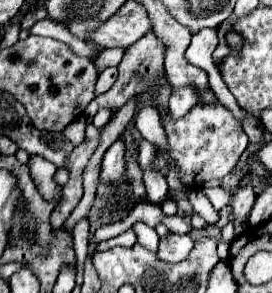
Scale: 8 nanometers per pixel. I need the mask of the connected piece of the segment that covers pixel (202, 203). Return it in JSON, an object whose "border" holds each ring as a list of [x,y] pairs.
{"border":[[[188,190],[186,196],[188,196],[194,212],[198,212],[208,224],[216,224],[218,222],[218,212],[212,208],[210,200],[202,194],[202,190]]]}

